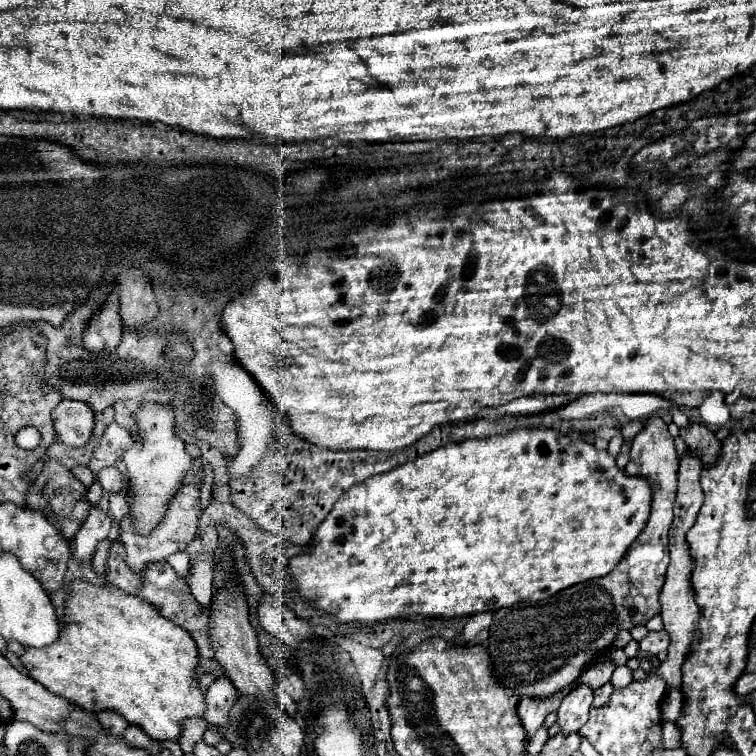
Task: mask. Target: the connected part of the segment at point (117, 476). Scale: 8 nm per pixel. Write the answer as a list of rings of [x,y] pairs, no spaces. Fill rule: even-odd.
[[[104,467],[98,473],[98,481],[102,483],[102,487],[110,493],[122,493],[128,495],[128,483],[126,477],[116,469],[116,467]]]

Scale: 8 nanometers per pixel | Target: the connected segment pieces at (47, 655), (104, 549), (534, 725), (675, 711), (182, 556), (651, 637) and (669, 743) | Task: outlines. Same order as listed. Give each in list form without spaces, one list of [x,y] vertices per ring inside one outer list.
[[[72,581],[60,637],[42,649],[24,647],[20,663],[54,695],[92,713],[114,709],[158,741],[178,739],[182,719],[202,717],[206,709],[194,677],[198,647],[192,637],[164,619],[154,605],[118,587]]]
[[[109,540],[100,541],[96,553],[92,558],[92,569],[94,572],[102,579],[105,580],[106,585],[110,585],[105,576],[108,551],[111,546],[111,542]]]
[[[562,689],[560,693],[554,693],[552,697],[540,697],[540,701],[536,701],[534,697],[522,697],[520,705],[518,705],[518,715],[522,719],[522,725],[528,733],[528,737],[532,737],[536,733],[536,729],[544,723],[546,715],[556,711],[560,707],[560,701],[568,695],[570,689]]]
[[[670,689],[662,701],[662,719],[676,721],[684,707],[684,695],[680,689]]]
[[[184,551],[174,553],[172,557],[168,557],[168,563],[174,567],[174,571],[176,571],[182,579],[190,573],[190,557],[188,557],[188,553],[184,553]]]
[[[658,631],[658,633],[648,633],[644,639],[638,641],[640,651],[650,653],[650,655],[658,655],[660,651],[666,651],[670,645],[670,637],[666,631]]]
[[[662,723],[662,741],[664,749],[680,747],[680,729],[674,723]]]

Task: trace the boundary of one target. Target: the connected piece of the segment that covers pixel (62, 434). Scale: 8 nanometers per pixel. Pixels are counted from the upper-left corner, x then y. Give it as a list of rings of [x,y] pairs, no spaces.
[[[62,399],[52,411],[52,421],[58,437],[68,447],[82,447],[90,441],[94,411],[86,403]]]

